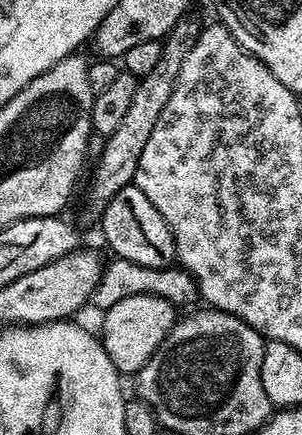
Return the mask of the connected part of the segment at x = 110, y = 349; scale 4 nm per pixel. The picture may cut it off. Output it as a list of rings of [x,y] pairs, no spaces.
[[[140,293],[131,295],[127,299],[119,299],[119,303],[115,303],[115,307],[104,310],[105,322],[101,325],[99,337],[104,344],[105,354],[109,356],[111,363],[115,363],[118,373],[122,375],[140,373],[141,368],[151,359],[153,352],[161,346],[165,336],[173,330],[175,324],[173,313],[175,313],[175,307],[170,301],[162,297],[152,297],[150,293]]]

